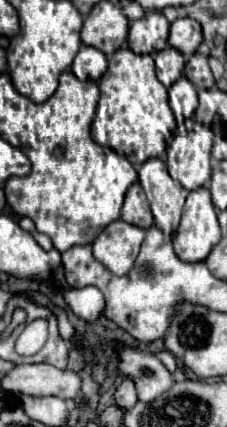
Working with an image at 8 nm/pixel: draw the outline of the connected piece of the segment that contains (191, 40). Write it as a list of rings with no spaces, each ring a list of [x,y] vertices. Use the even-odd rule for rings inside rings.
[[[179,18],[171,24],[171,34],[169,34],[169,44],[183,52],[185,58],[193,56],[197,52],[197,46],[203,42],[201,26],[191,20],[191,18]]]

